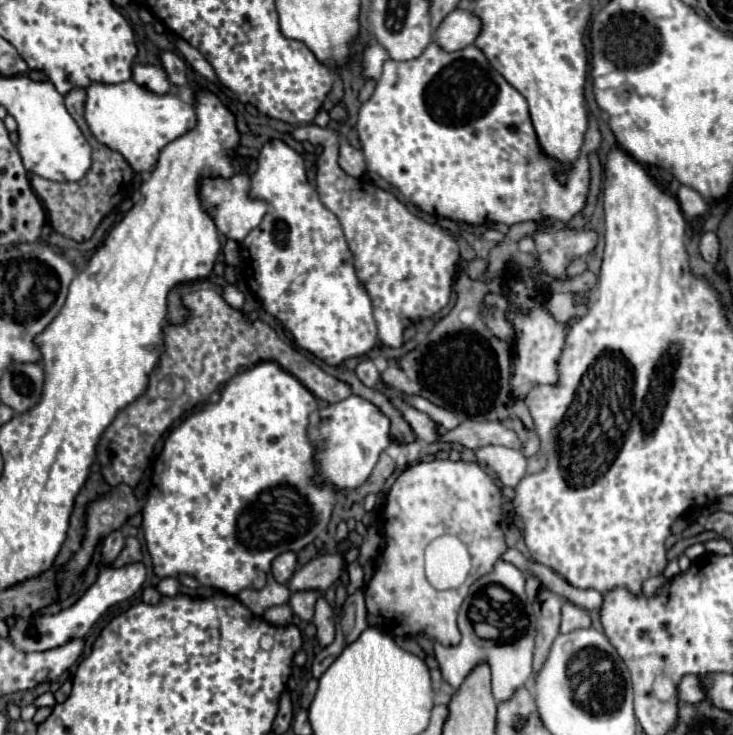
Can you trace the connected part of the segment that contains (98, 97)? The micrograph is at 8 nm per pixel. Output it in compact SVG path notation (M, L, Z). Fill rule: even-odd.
M134 80L120 84L92 82L86 88L86 94L88 98L84 116L94 138L110 150L120 152L138 174L150 174L158 162L162 148L194 130L198 122L196 110L190 102L180 100L174 92L154 94Z

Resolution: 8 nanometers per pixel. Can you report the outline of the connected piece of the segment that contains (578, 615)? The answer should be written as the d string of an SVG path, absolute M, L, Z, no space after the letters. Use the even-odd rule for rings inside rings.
M572 602L562 604L562 626L560 626L562 634L568 634L578 628L588 628L588 626L590 626L590 616L586 610L578 608Z

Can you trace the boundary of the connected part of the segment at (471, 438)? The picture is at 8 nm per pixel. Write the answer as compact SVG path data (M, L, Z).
M466 420L462 422L458 428L446 432L440 436L440 440L446 442L458 442L464 448L480 448L480 446L488 446L488 444L500 444L506 448L522 448L520 438L516 436L514 430L510 430L506 424L502 422L472 422Z

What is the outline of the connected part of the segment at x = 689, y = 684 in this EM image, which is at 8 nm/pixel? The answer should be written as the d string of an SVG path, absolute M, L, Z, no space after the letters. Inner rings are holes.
M684 676L678 686L678 694L682 702L688 702L688 704L702 702L706 698L706 690L704 690L704 684L700 682L700 676Z

